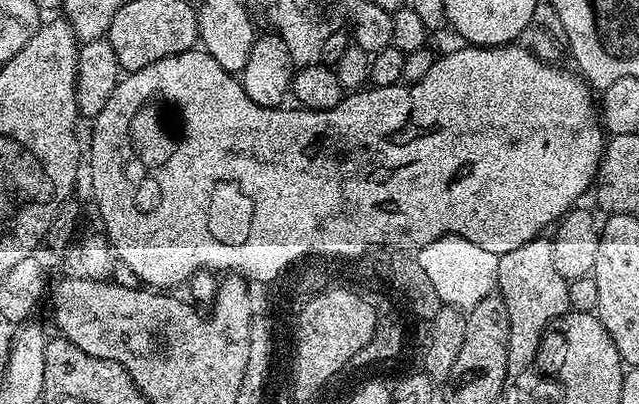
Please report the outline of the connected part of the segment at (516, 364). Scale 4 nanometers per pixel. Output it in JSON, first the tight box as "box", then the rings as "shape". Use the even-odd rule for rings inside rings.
{"box":[497,238,569,377],"shape":[[[536,238],[509,250],[509,254],[499,257],[497,271],[497,294],[509,310],[509,338],[507,339],[508,377],[523,376],[531,368],[531,363],[539,356],[543,335],[547,327],[554,325],[559,317],[569,310],[568,281],[561,278],[553,263],[553,246],[550,239]]]}

